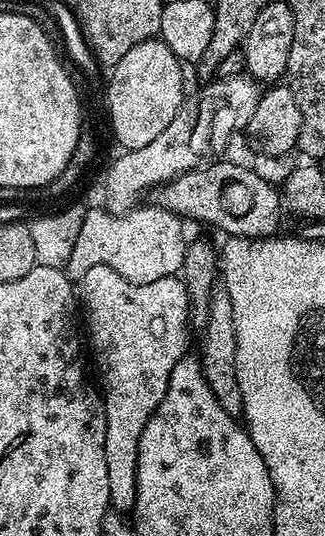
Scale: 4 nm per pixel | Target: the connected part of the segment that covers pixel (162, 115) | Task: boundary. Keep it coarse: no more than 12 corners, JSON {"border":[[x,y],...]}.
{"border":[[137,43],[110,70],[124,150],[153,143],[185,104],[179,57]]}

